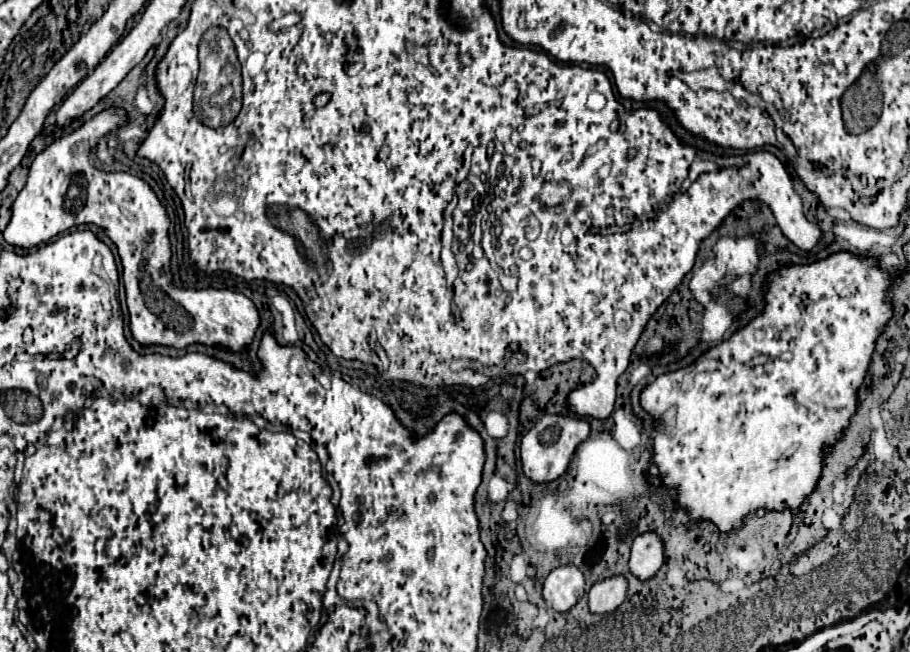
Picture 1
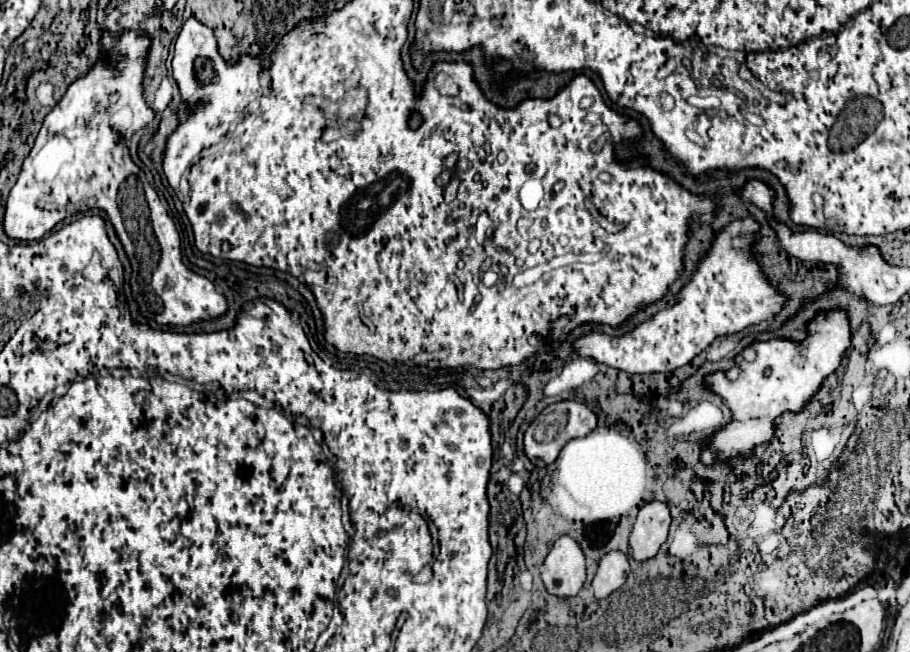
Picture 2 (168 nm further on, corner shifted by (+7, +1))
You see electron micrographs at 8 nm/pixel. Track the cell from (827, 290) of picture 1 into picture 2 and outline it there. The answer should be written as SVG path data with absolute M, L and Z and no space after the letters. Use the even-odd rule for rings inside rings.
M846 309L818 311L806 323L806 329L810 331L804 341L792 341L784 337L754 341L754 361L746 361L742 355L736 357L736 365L740 369L736 381L730 381L726 371L714 371L704 377L704 385L710 385L710 389L720 395L730 409L730 421L720 431L714 431L702 441L700 463L714 467L716 463L754 457L756 447L772 443L776 431L774 419L778 419L784 411L804 411L806 403L820 391L822 381L842 365L842 359L852 345L852 331Z

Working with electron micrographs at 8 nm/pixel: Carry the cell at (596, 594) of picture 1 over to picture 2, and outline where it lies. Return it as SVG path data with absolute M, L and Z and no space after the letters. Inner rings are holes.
M612 551L600 559L598 571L592 579L592 589L596 599L606 599L612 591L620 589L630 573L630 565L624 553Z

